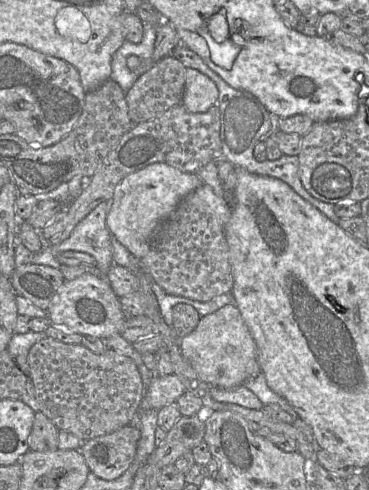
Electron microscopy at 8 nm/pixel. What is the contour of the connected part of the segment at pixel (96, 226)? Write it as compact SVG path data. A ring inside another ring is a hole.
M111 200L98 204L72 229L69 236L59 244L46 245L48 261L41 262L59 268L58 255L64 251L85 252L96 260L96 267L101 272L101 278L106 280L106 273L113 263L111 233L106 225L106 216Z

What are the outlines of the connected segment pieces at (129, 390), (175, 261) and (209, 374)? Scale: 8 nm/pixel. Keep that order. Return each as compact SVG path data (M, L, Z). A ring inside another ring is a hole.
M45 337L27 356L29 378L39 411L60 430L86 441L130 425L145 394L135 362L113 349L96 354L82 344L69 344Z
M200 185L186 196L165 222L159 227L149 252L141 258L144 270L166 293L191 300L207 302L213 298L233 293L233 278L226 236L226 226L231 215L227 201L217 196L208 185Z
M235 304L225 305L201 317L194 331L181 339L181 348L200 380L211 387L233 389L261 371L257 362L256 342Z

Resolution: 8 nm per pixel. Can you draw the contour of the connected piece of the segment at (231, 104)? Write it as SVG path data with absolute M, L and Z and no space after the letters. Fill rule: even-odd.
M179 44L173 48L170 55L179 60L186 68L195 69L208 76L217 86L219 96L215 106L220 112L220 141L223 158L227 159L237 168L243 168L251 174L267 176L279 179L288 184L296 194L311 204L328 219L338 223L340 218L335 214L334 205L317 200L311 196L303 187L299 175L299 160L297 156L282 155L275 161L257 161L253 150L257 142L264 140L271 133L270 112L261 101L245 90L235 89L225 82L214 72L195 52Z

